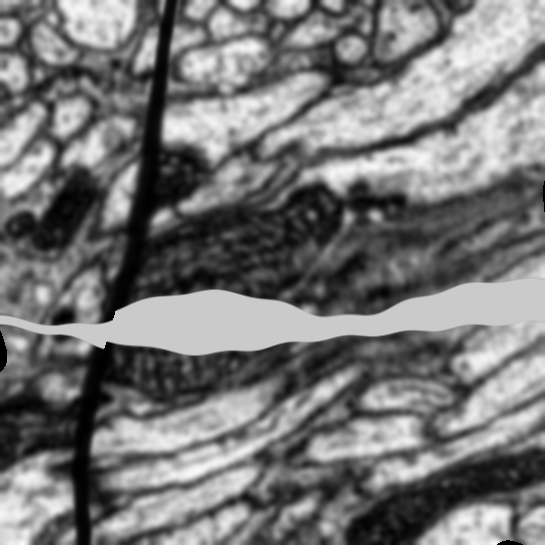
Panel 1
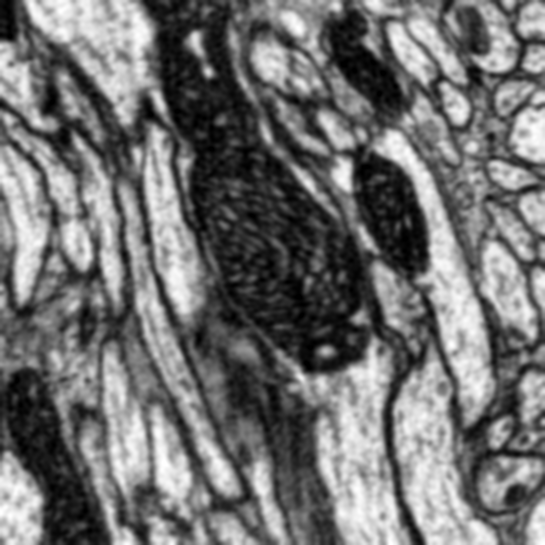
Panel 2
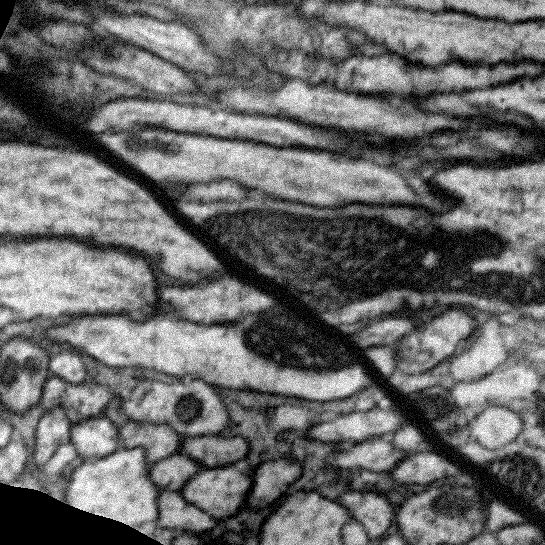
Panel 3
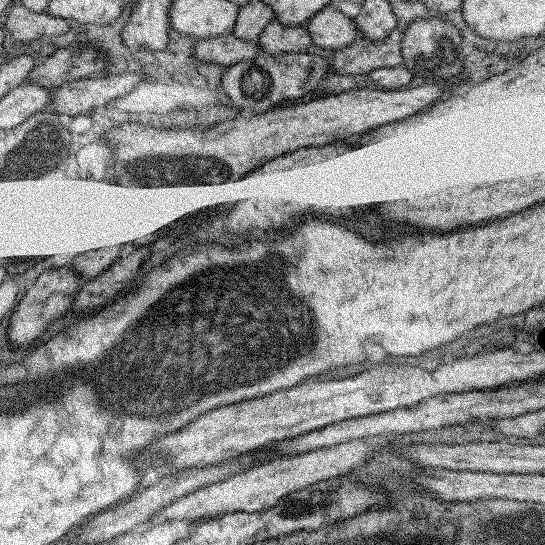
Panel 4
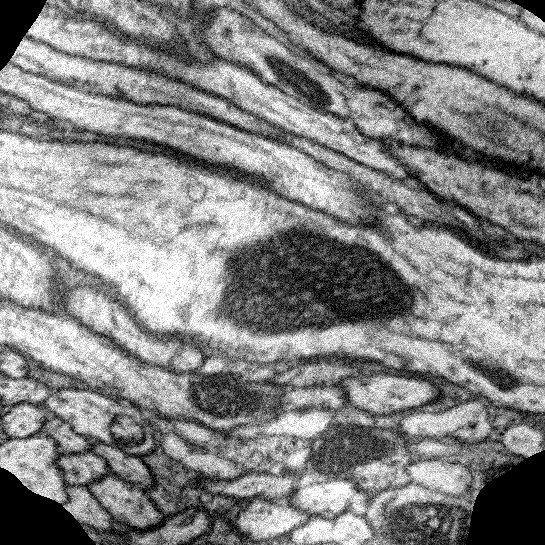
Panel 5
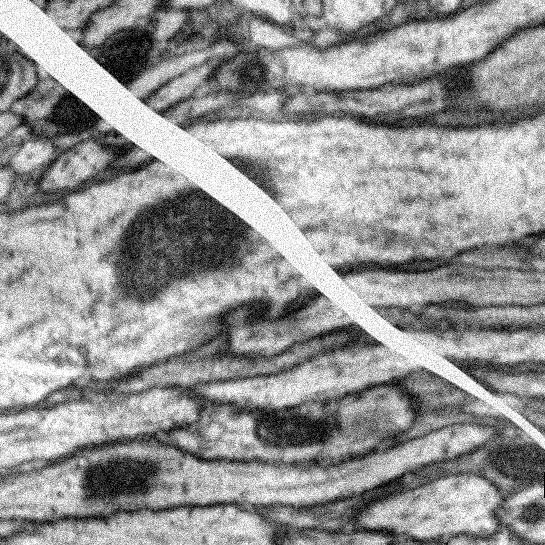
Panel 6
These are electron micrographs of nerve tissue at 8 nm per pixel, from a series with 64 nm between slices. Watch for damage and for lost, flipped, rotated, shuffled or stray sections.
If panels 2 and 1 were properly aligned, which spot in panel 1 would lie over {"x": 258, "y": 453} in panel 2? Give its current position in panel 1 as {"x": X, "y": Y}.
{"x": 414, "y": 283}

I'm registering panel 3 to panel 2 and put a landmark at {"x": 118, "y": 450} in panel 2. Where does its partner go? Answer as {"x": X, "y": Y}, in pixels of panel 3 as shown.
{"x": 198, "y": 43}

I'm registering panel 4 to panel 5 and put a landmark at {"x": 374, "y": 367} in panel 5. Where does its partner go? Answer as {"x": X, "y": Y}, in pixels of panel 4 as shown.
{"x": 77, "y": 309}

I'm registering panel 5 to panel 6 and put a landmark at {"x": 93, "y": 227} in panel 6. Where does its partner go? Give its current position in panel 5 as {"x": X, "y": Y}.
{"x": 389, "y": 336}

